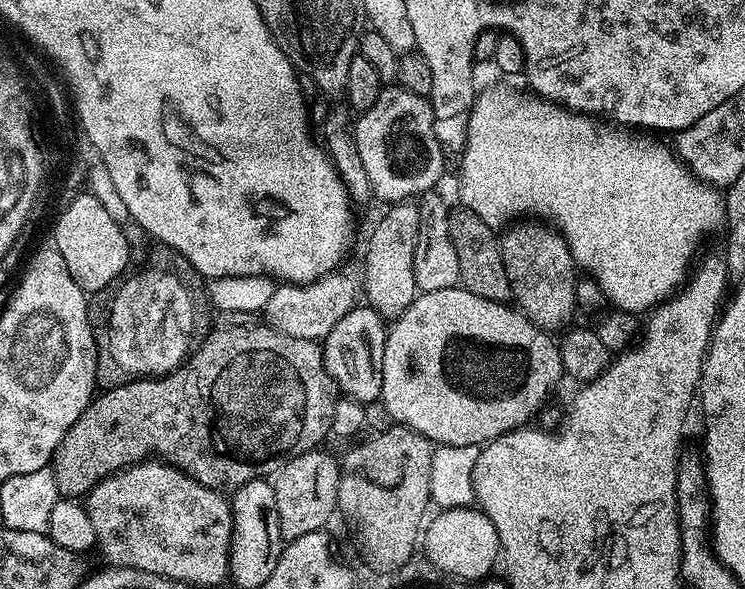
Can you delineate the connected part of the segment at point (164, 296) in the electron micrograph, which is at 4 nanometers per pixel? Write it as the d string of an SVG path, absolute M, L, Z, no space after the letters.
M178 251L172 253L172 280L168 276L139 276L133 271L120 283L120 299L116 300L116 308L112 319L112 351L124 368L139 372L143 378L165 376L187 359L192 344L186 326L190 320L190 304L186 292L202 292L196 274L190 270L188 259Z

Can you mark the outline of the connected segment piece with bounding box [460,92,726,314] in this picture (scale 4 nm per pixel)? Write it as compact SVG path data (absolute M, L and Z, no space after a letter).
M500 92L493 100L488 96L482 97L481 100L479 97L467 113L468 137L464 140L464 157L460 160L460 174L464 178L464 182L460 186L460 196L464 199L461 200L463 207L478 214L478 218L482 218L487 224L493 226L500 226L507 216L514 216L518 212L548 214L554 220L552 222L560 235L568 243L573 261L581 269L586 268L589 271L587 273L596 279L598 286L604 292L605 301L622 312L647 313L657 304L667 300L685 283L686 273L689 271L688 262L696 250L696 242L699 240L700 234L718 224L725 223L724 200L721 193L697 180L685 167L683 160L666 146L665 149L648 140L639 144L638 141L631 140L628 136L600 136L599 130L596 129L597 121L591 115L577 114L535 94L527 95L519 96L516 92Z

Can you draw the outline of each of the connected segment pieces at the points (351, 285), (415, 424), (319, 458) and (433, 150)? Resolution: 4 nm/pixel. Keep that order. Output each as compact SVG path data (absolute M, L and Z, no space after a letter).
M339 270L325 271L323 276L316 280L309 280L307 284L281 283L273 290L266 307L267 323L279 330L282 334L290 334L290 338L306 338L317 342L334 330L338 318L342 318L350 309L357 307L357 294L362 284L352 272L338 272Z
M455 286L453 288L442 290L430 290L429 292L420 292L416 296L412 305L400 316L391 321L388 328L388 340L384 343L380 357L380 373L382 374L382 390L380 391L380 400L384 408L393 416L397 425L405 428L413 428L418 434L422 434L433 445L446 446L470 446L471 444L483 446L490 440L497 440L500 436L505 436L513 428L518 428L529 423L528 420L540 408L540 403L544 400L548 388L552 388L559 382L560 376L564 372L564 367L560 361L560 349L555 339L551 340L549 333L545 329L539 328L537 324L532 323L523 311L507 303L496 300L487 300L478 298L469 288Z
M313 450L287 460L275 473L272 489L278 502L280 535L285 541L302 538L302 534L321 531L324 523L337 511L338 486L341 461L325 450Z
M399 86L381 87L378 102L374 102L370 110L359 113L357 120L360 121L357 124L355 121L354 135L358 154L362 157L362 166L366 166L372 195L377 201L408 202L435 189L432 187L439 182L440 175L444 172L444 152L440 149L439 138L436 137L438 118L432 112L432 101L427 96L419 96Z

